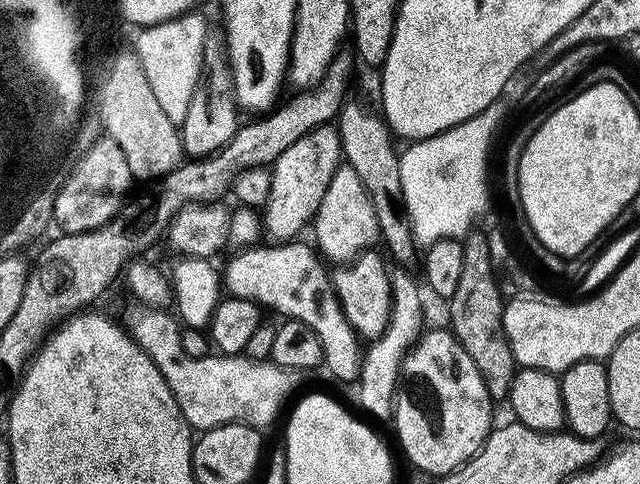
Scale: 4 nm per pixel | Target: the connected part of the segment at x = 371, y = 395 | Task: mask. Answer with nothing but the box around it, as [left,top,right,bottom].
[359,268,425,419]

